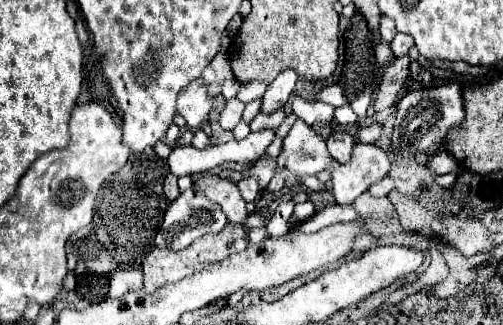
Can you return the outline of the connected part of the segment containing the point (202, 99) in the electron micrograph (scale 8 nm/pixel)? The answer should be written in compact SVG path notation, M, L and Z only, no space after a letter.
M194 79L188 83L176 101L178 113L186 119L186 123L198 129L202 123L208 121L208 113L212 109L212 97L208 95L208 87L202 79Z

